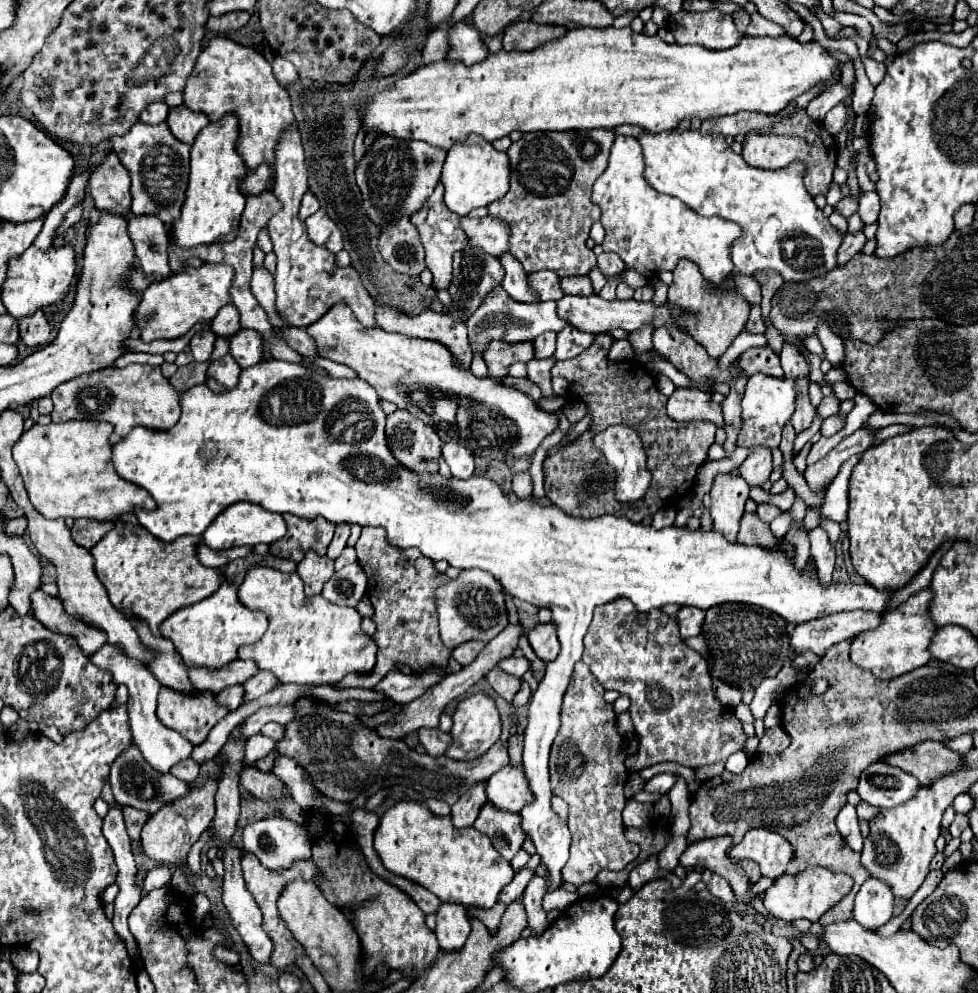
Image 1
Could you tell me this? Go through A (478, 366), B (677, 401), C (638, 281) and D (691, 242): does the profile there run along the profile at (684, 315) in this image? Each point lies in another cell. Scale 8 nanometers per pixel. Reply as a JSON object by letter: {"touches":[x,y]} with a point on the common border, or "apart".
{"A":"apart","B":"apart","C":"apart","D":{"touches":[697,267]}}

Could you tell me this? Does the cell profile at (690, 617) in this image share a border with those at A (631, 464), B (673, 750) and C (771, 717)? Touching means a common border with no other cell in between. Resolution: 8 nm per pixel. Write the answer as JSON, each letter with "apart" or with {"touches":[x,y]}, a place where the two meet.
{"A":"apart","B":{"touches":[678,628]},"C":"apart"}

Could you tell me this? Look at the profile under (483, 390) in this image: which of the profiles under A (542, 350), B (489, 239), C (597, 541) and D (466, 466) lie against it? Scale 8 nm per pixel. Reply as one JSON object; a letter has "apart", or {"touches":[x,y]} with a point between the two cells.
{"A":"apart","B":"apart","C":{"touches":[371,387]},"D":{"touches":[462,444]}}

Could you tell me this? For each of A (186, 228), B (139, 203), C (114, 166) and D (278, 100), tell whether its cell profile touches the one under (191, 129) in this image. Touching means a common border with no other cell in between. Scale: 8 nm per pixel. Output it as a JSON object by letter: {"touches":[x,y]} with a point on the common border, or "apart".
{"A":{"touches":[198,133]},"B":{"touches":[176,135]},"C":"apart","D":{"touches":[197,111]}}

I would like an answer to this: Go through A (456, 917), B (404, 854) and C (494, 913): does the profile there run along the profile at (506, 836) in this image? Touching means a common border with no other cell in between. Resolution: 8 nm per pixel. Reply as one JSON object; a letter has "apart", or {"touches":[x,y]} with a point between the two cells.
{"A":"apart","B":{"touches":[491,844]},"C":"apart"}

